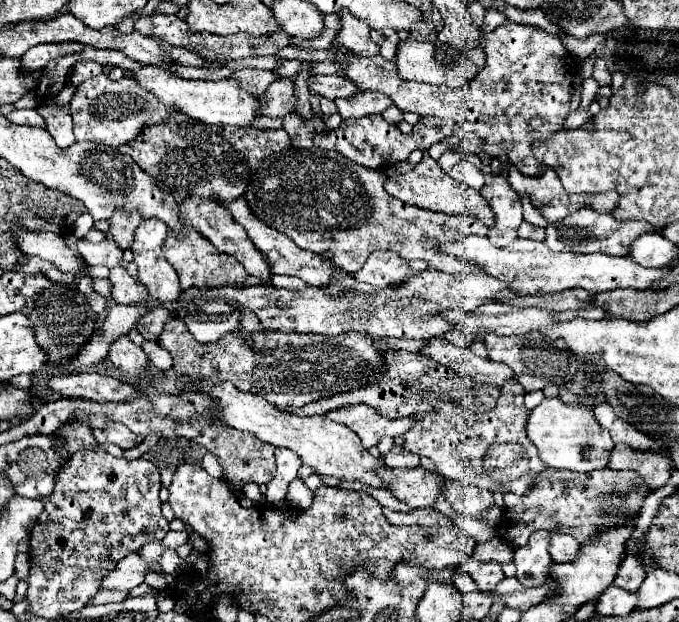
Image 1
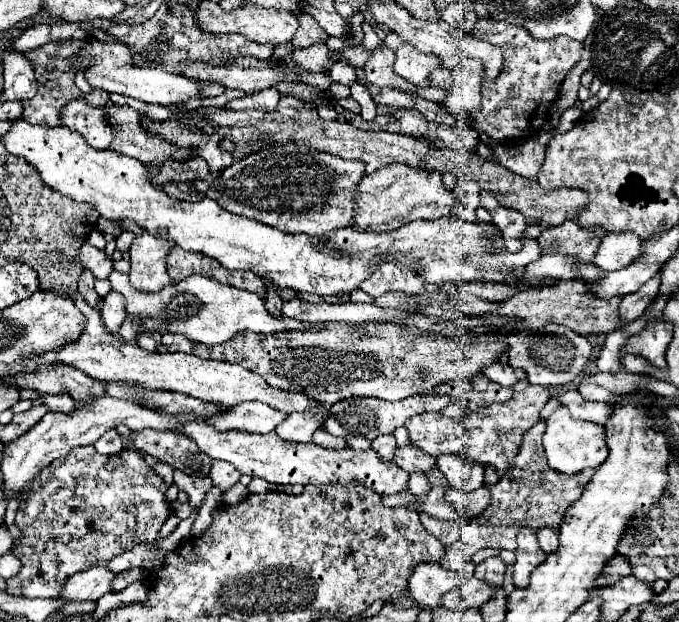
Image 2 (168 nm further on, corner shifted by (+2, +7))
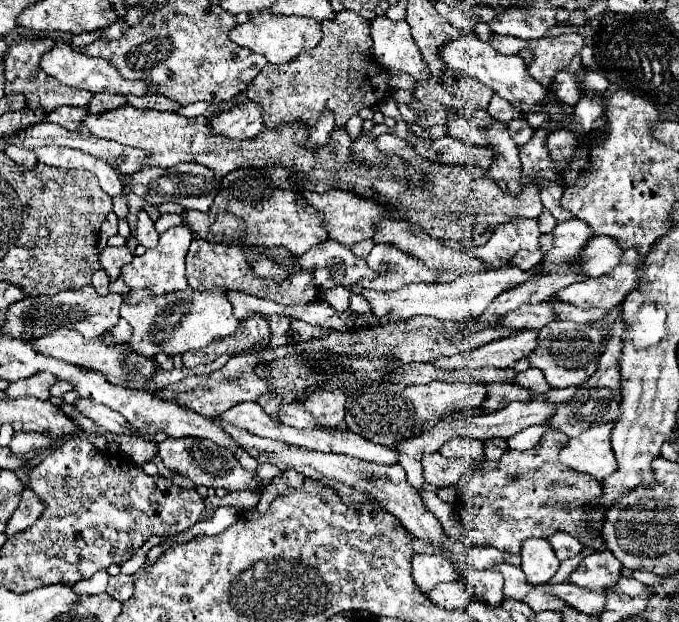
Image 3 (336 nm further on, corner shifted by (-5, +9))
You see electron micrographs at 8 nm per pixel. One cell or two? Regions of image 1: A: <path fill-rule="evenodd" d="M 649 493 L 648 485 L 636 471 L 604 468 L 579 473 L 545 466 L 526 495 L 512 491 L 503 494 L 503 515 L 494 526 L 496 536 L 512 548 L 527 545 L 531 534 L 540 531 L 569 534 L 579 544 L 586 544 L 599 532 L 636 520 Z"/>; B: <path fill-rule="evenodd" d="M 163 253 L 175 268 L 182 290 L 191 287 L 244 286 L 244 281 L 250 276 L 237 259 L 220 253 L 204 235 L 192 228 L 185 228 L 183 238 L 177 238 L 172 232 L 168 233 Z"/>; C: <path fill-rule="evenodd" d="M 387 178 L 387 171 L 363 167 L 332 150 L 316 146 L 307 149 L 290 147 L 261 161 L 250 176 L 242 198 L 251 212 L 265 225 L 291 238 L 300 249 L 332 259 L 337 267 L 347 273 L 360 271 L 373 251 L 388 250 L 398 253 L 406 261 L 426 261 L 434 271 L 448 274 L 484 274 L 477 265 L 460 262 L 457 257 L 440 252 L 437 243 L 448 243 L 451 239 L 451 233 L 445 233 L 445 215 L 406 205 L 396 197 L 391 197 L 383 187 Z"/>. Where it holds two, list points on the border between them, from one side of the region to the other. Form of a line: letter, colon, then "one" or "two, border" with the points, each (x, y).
A: one
B: one
C: one

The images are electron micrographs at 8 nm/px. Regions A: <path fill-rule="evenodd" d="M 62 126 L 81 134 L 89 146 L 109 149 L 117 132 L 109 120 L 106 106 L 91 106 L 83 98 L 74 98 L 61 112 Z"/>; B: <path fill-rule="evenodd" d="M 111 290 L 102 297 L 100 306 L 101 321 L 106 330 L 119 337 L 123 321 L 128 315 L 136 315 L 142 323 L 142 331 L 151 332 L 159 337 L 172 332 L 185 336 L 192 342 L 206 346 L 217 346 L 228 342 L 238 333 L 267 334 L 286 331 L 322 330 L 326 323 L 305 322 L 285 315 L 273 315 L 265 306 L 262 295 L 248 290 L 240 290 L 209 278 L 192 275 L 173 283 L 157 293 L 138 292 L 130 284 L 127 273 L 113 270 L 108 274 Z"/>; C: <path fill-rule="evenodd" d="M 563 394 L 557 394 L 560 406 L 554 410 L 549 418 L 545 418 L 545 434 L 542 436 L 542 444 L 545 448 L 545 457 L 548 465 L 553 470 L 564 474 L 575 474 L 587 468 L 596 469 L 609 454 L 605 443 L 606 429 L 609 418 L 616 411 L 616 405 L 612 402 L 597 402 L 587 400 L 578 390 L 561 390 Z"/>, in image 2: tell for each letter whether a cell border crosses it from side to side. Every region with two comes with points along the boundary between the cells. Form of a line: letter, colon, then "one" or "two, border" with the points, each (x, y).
A: one
B: two, border (111, 289), (117, 291), (124, 298), (124, 310), (128, 314)
C: two, border (561, 405), (575, 418), (592, 421), (603, 427)

